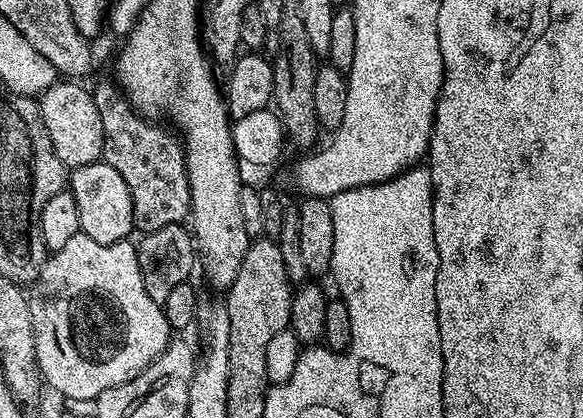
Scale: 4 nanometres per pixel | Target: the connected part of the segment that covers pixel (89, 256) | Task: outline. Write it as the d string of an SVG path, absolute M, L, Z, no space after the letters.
M78 232L66 247L55 250L45 261L40 278L27 294L34 327L36 363L41 378L72 401L95 402L102 391L134 379L151 361L161 357L170 340L170 330L161 305L146 295L138 267L136 245L131 240L103 245Z

